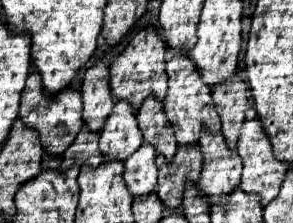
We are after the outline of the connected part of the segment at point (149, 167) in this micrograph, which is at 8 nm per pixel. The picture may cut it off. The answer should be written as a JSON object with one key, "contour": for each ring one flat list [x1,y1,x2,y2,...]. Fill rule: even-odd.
{"contour":[[140,145,124,163,124,179,134,197,156,191,156,149,152,145]]}

